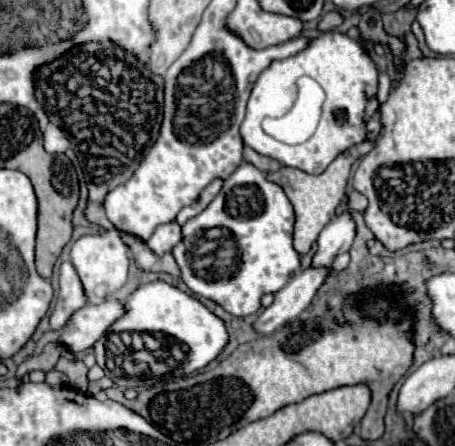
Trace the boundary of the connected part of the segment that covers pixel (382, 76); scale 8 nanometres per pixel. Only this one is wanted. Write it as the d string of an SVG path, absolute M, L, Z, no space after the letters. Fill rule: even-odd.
M381 72L379 74L377 99L380 104L385 102L388 98L390 88L391 88L390 81L391 81L390 78L385 72Z

